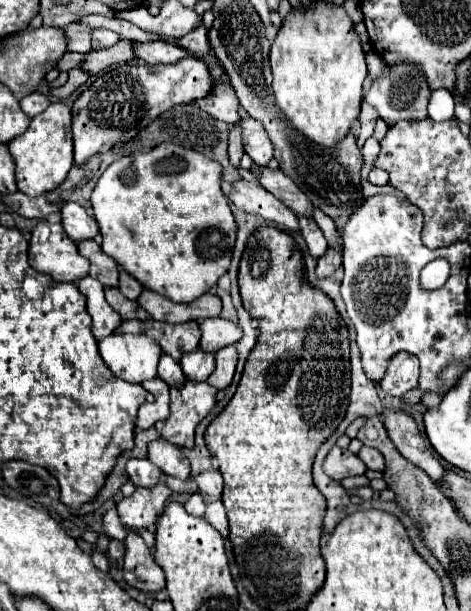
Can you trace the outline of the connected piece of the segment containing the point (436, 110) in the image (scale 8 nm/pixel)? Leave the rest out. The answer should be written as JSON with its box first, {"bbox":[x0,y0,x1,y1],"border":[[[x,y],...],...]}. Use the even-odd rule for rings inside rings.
{"bbox":[429,89,453,121],"border":[[[437,89],[429,99],[429,117],[433,121],[453,119],[453,95],[447,89]]]}

